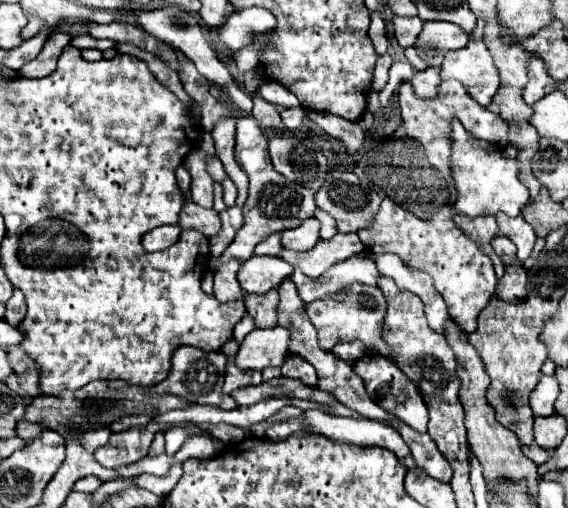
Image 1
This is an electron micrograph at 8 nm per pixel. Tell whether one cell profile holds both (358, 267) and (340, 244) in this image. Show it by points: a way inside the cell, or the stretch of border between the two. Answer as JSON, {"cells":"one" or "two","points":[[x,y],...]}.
{"cells":"two","points":[[295,269],[300,269],[308,278],[316,279],[321,277],[334,264],[357,255]]}

